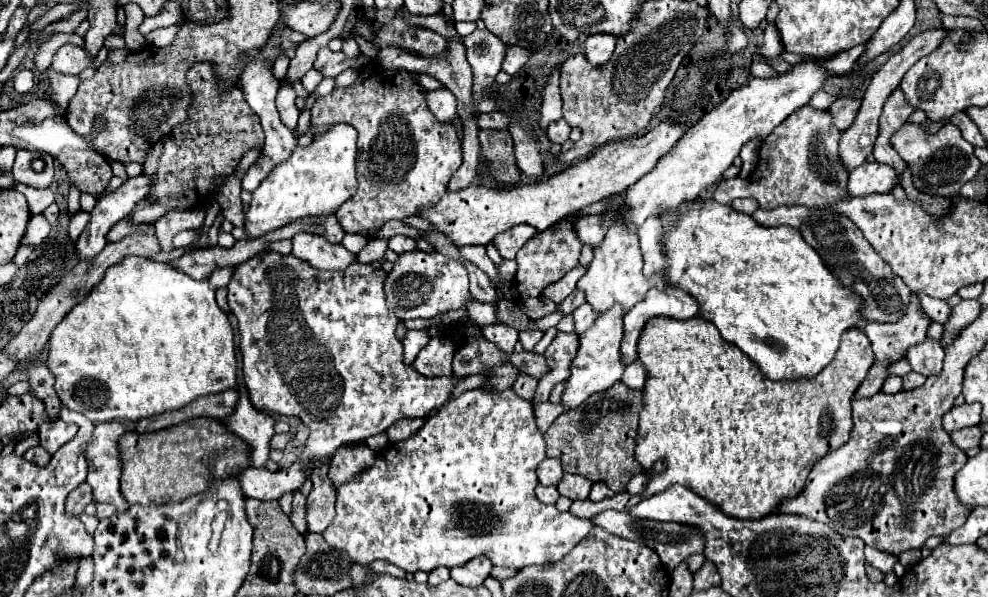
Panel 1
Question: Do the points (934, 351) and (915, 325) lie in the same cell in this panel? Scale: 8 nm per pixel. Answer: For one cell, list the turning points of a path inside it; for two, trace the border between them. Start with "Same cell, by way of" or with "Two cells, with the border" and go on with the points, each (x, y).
Two cells, with the border (905, 357), (905, 353), (907, 353), (908, 348), (911, 348), (913, 345), (919, 344), (921, 341), (925, 340), (931, 322)

